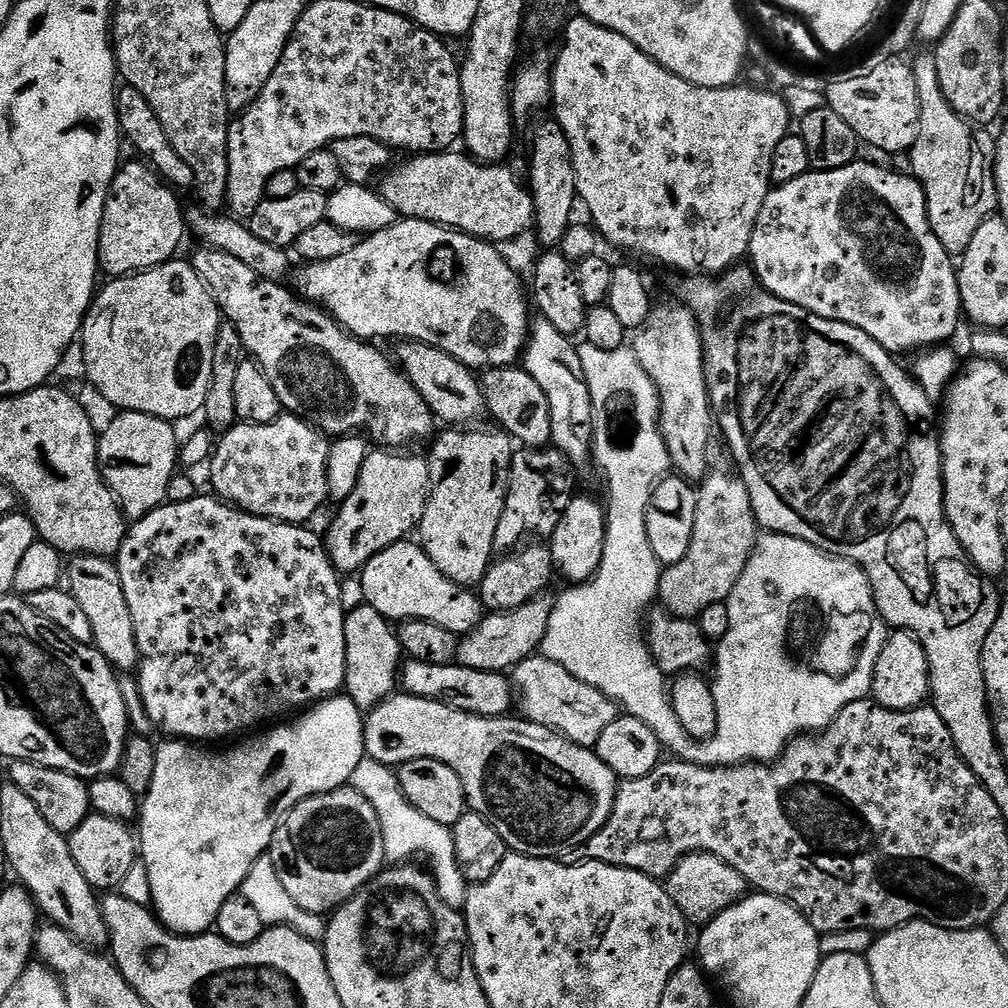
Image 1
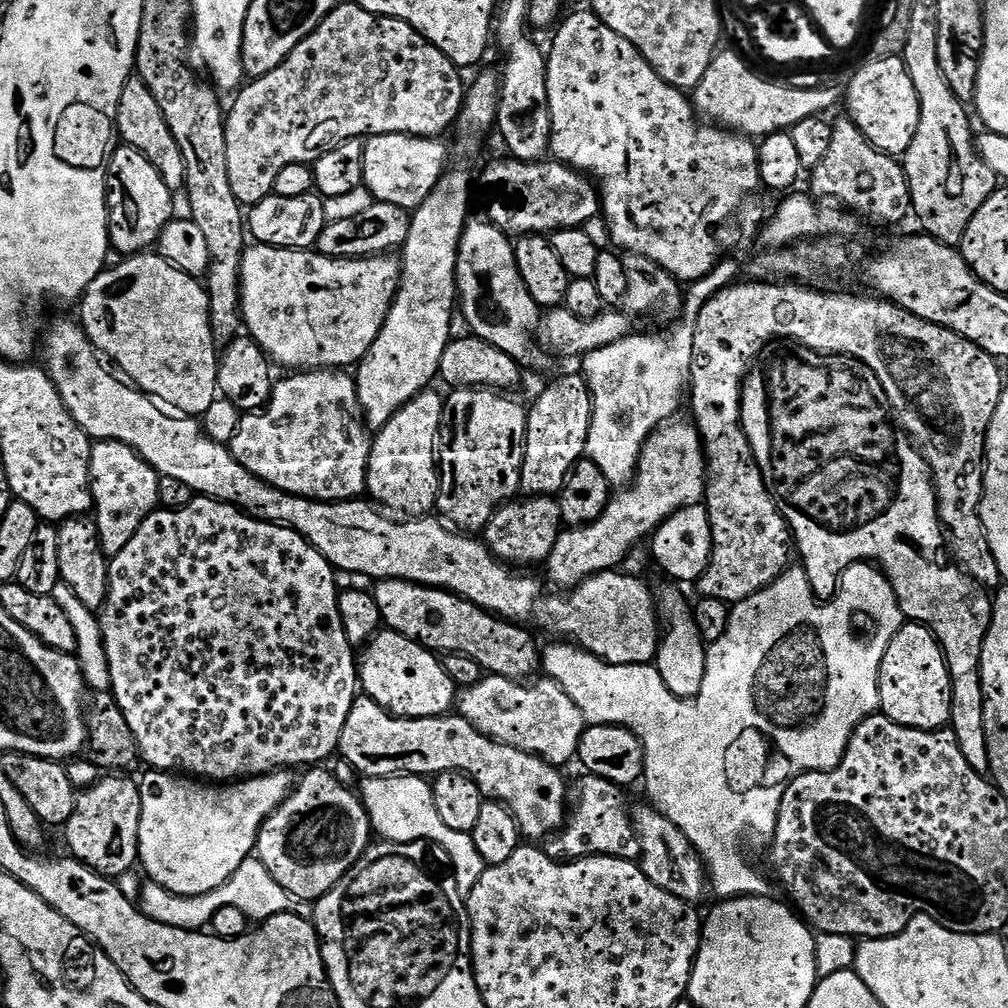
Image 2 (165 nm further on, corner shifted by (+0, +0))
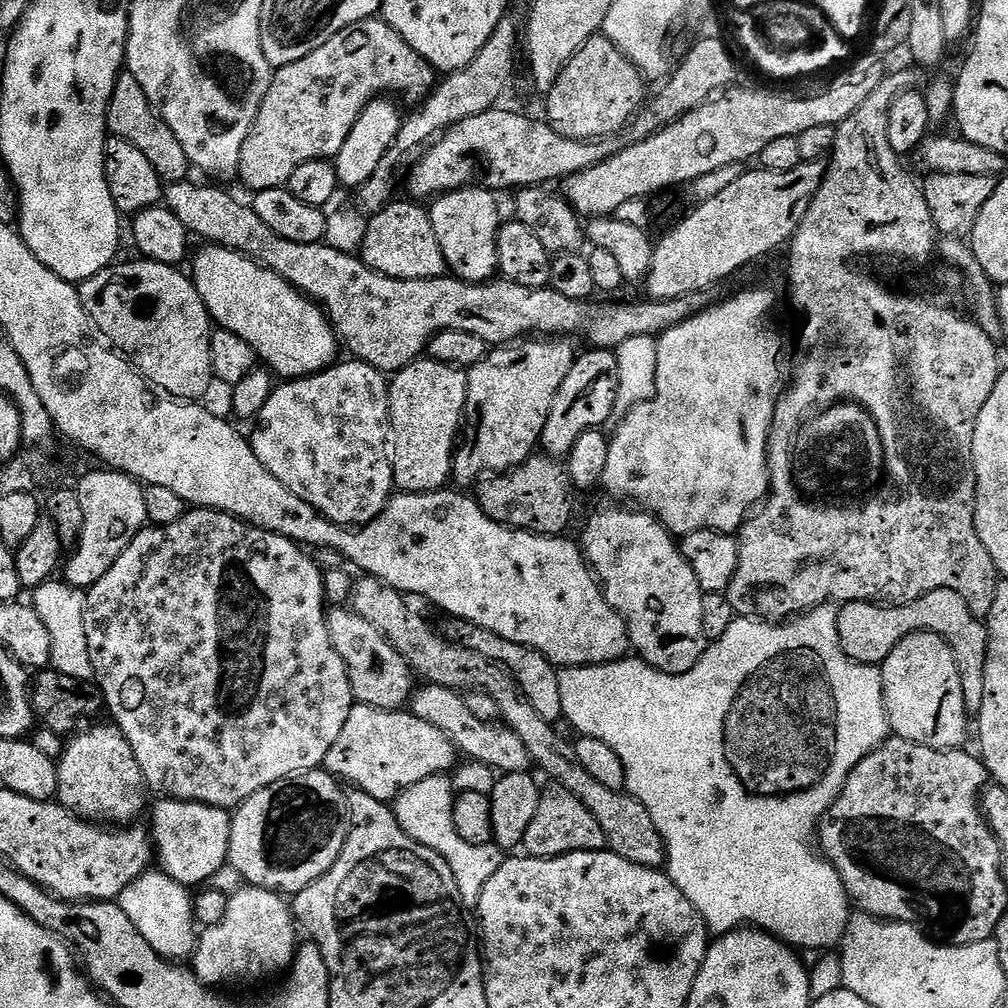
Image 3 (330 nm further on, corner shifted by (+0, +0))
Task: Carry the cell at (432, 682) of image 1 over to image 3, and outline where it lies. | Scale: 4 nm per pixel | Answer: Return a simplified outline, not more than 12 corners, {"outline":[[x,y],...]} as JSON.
{"outline":[[351,607],[327,613],[355,703],[403,709],[407,658]]}

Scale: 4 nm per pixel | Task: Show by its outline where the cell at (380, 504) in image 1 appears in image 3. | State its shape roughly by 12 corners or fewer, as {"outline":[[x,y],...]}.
{"outline":[[417,358],[391,377],[392,482],[438,492],[468,373]]}

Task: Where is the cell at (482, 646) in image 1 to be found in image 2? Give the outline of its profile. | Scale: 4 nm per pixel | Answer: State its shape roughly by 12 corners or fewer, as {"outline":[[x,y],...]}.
{"outline":[[695,423],[661,424],[636,479],[561,531],[549,585],[619,569],[666,518],[705,499]]}

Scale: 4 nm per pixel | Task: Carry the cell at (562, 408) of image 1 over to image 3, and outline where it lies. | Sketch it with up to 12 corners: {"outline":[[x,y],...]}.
{"outline":[[459,188],[428,208],[447,271],[497,275],[497,193]]}

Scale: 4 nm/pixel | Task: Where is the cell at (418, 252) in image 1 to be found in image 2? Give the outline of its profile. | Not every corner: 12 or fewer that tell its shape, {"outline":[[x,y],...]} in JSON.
{"outline":[[245,247],[240,315],[284,370],[359,365],[395,255]]}

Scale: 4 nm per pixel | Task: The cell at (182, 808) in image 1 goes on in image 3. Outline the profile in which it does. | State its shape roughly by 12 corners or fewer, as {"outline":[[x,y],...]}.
{"outline":[[151,809],[159,867],[185,886],[228,864],[229,809]]}

